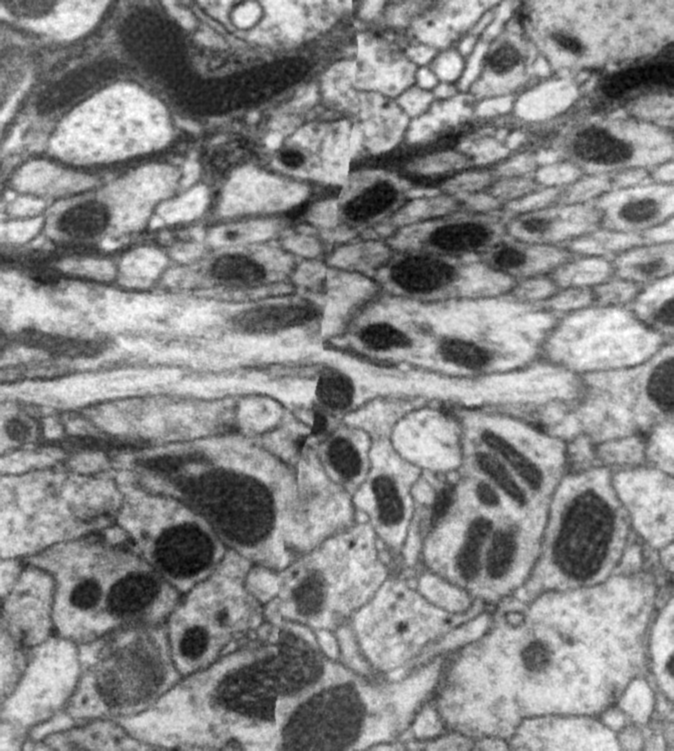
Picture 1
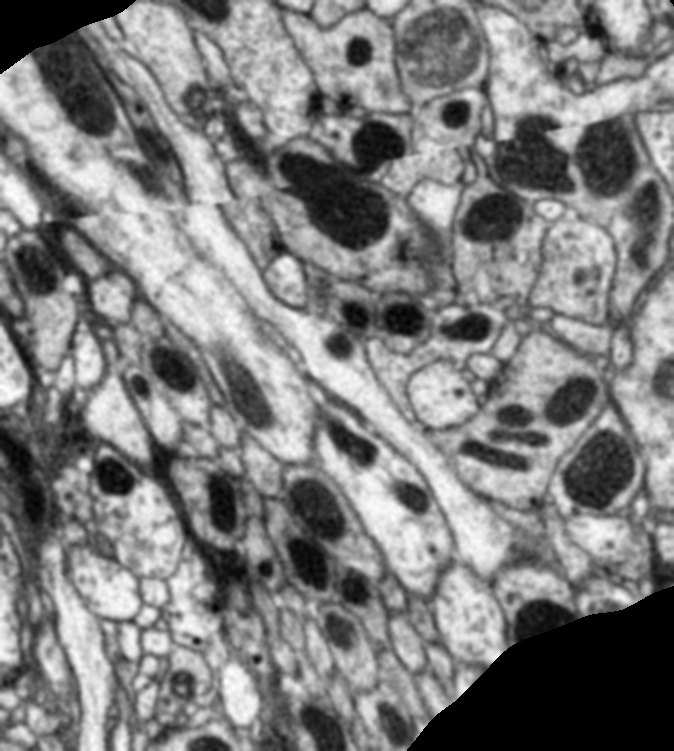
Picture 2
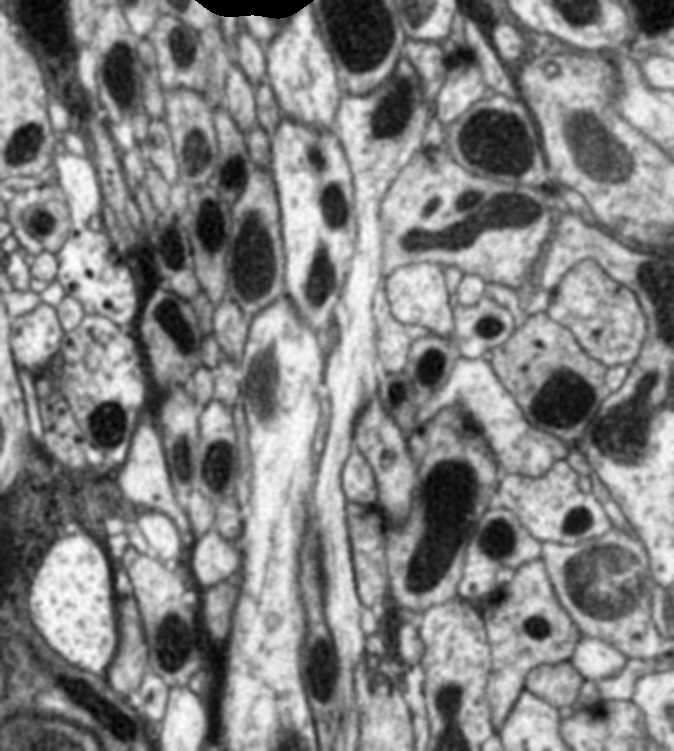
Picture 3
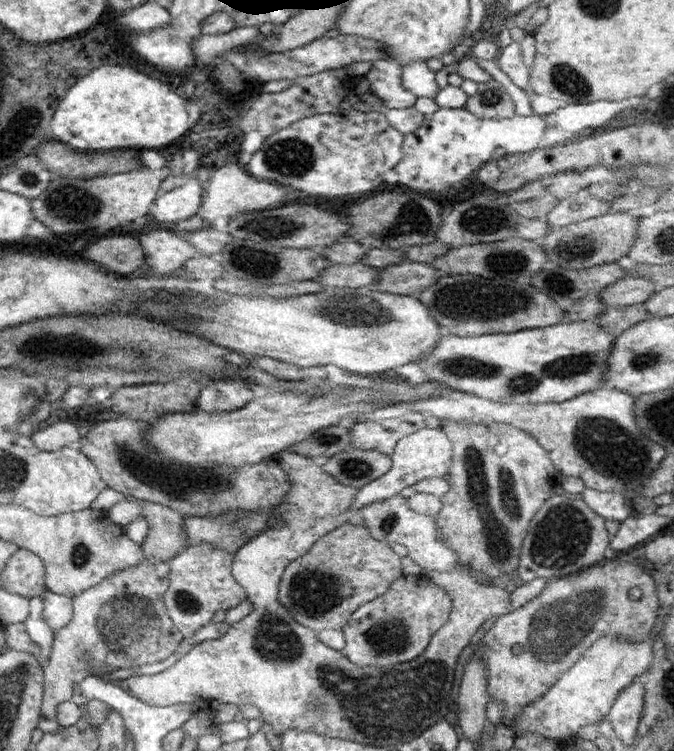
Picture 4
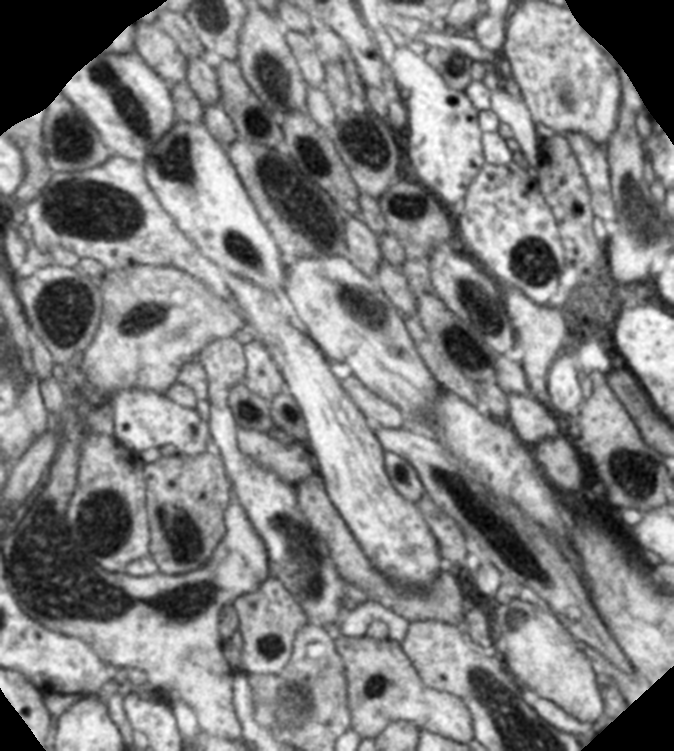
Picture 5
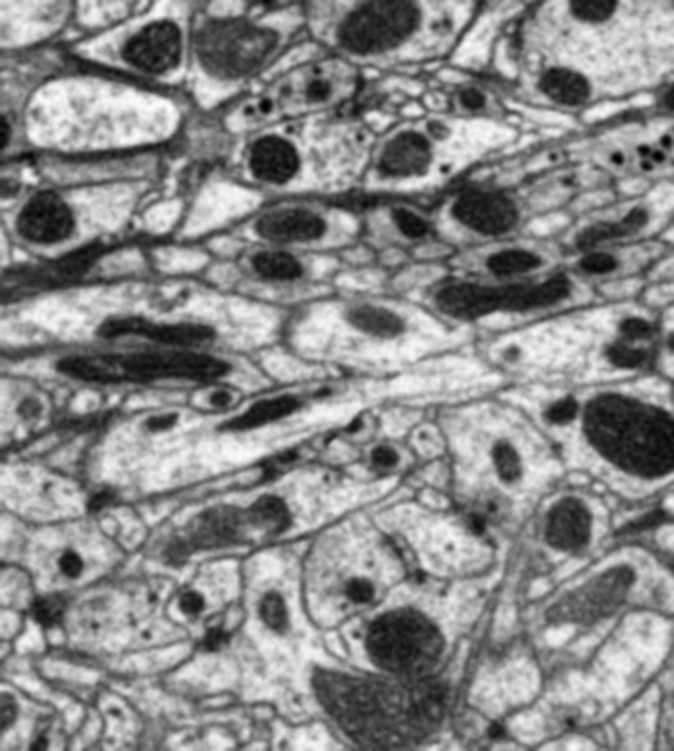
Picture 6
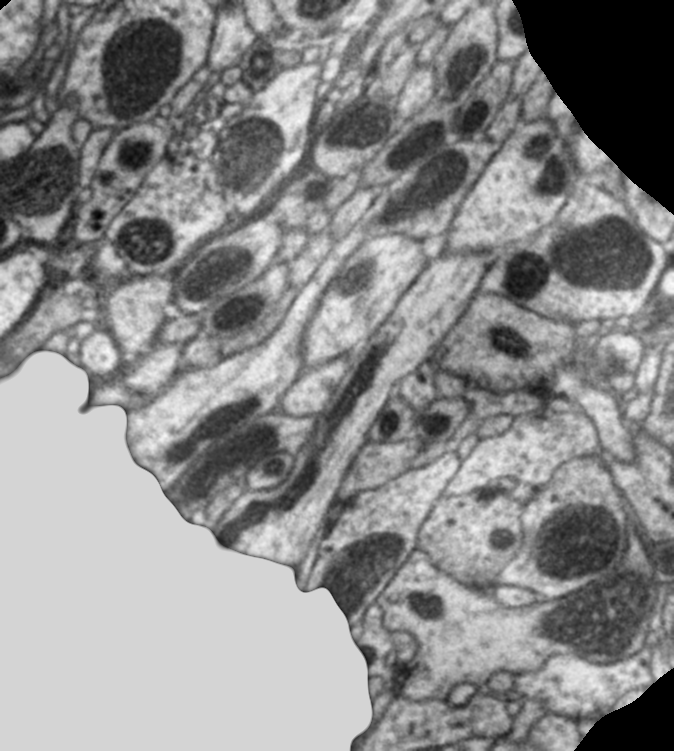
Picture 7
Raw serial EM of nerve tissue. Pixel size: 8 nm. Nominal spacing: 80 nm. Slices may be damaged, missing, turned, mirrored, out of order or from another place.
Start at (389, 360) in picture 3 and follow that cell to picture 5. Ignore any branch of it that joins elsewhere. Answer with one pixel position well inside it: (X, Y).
(263, 377)

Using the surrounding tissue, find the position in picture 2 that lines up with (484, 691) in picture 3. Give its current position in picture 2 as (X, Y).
(274, 33)

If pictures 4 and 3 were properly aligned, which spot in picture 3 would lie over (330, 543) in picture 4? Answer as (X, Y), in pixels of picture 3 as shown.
(509, 381)

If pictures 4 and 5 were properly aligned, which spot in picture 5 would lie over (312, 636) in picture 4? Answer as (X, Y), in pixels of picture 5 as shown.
(155, 579)

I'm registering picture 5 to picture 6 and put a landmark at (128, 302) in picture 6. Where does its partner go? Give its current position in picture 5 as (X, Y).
(525, 477)

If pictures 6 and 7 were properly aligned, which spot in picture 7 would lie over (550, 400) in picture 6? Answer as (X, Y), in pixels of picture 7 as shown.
(512, 272)

